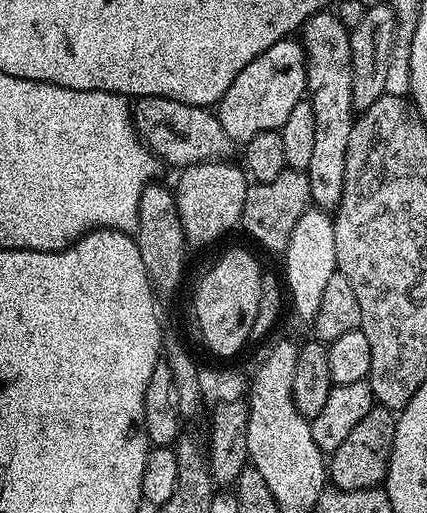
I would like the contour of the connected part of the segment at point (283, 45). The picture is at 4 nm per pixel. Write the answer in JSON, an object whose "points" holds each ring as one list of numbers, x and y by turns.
{"points":[[297,38,281,39,236,73,236,81,228,85,228,93,216,104,218,124,235,144,245,145,256,133,281,129,288,113,306,94,306,51]]}

